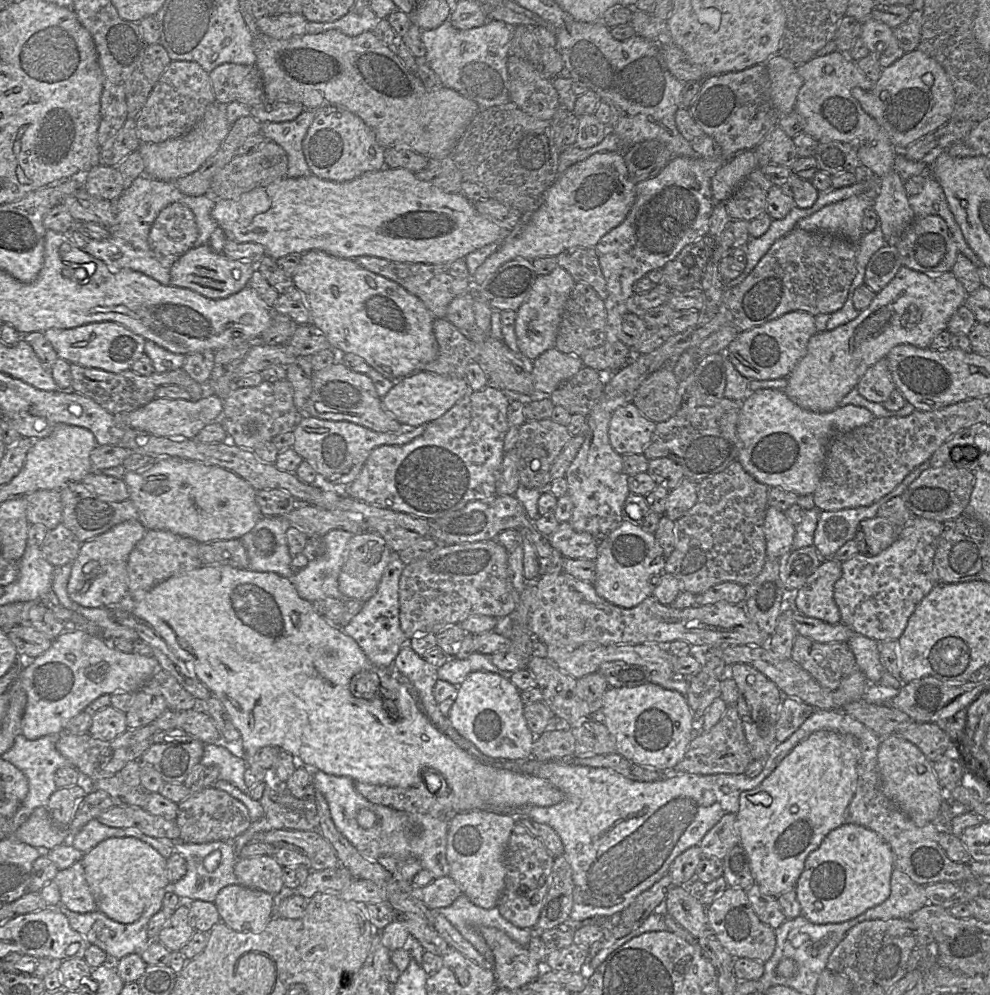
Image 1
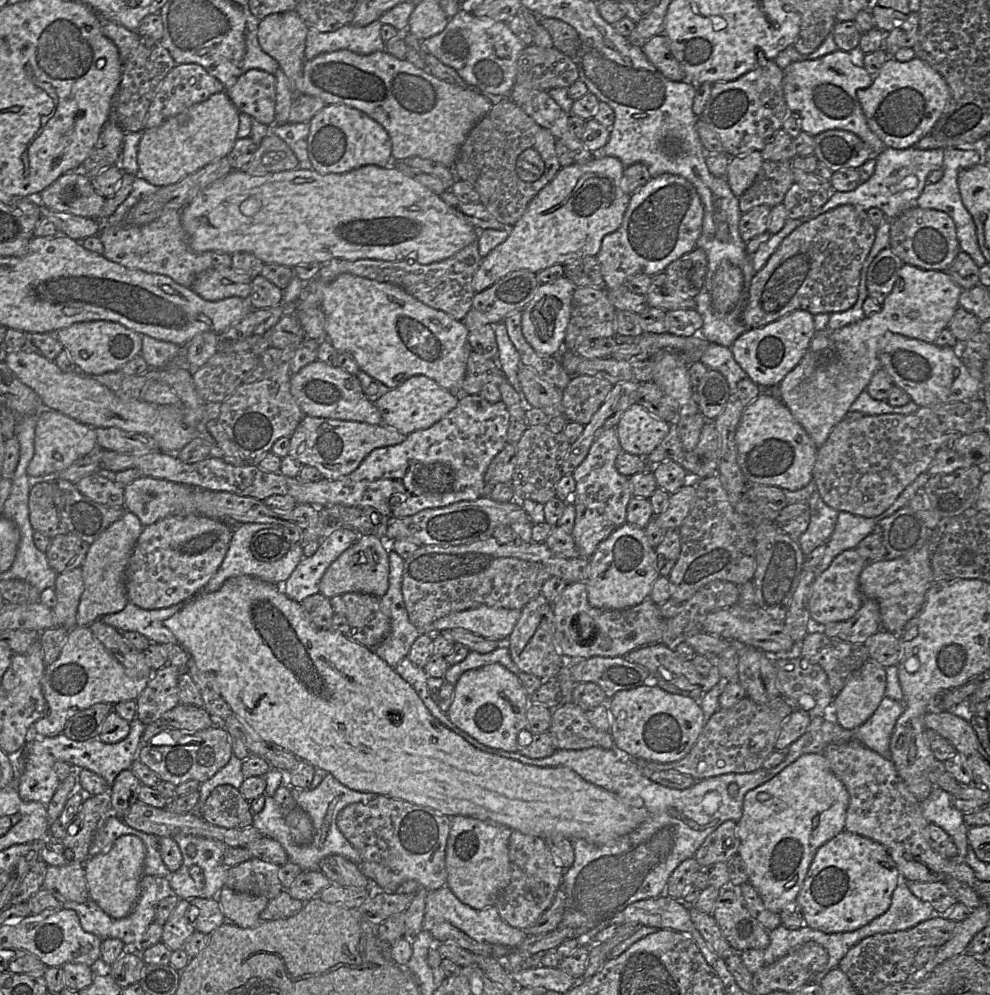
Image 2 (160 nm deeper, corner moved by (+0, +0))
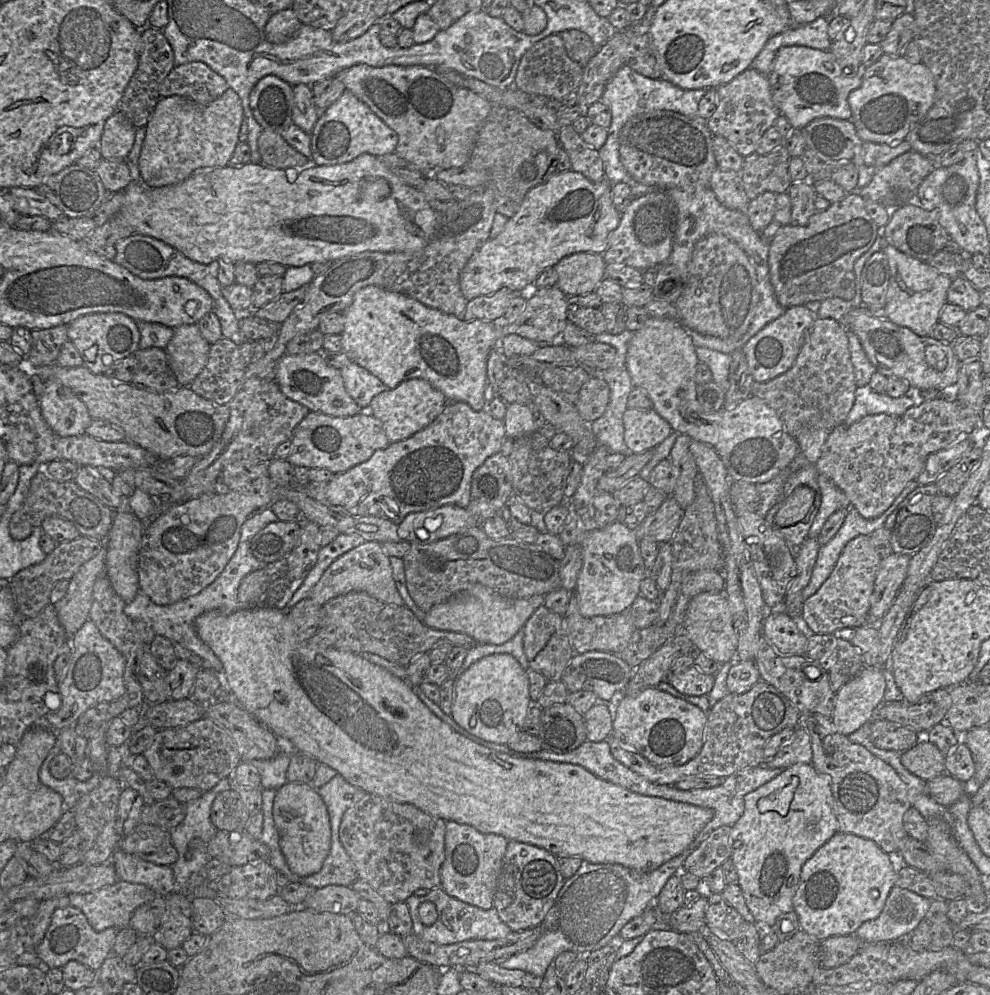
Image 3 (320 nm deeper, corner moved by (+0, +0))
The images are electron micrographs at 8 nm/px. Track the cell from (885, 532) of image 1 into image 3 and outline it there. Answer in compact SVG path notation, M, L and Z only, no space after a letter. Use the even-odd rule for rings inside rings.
M935 483L919 486L887 517L883 527L891 532L893 553L912 556L930 542L938 527L932 511L932 501L937 495Z

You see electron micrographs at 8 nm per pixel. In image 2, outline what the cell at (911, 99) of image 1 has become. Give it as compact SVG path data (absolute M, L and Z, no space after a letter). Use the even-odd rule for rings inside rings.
M889 56L872 85L856 94L871 131L887 148L906 149L932 132L949 101L950 89L943 76L921 58L900 62Z

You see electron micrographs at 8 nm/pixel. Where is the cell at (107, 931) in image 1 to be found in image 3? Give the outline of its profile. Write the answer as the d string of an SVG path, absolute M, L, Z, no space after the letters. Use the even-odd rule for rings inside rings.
M120 879L116 883L104 886L94 892L68 895L70 906L81 910L86 916L90 926L97 932L112 927L116 929L129 927L133 912L138 907L153 900L156 896L156 892L146 885Z

